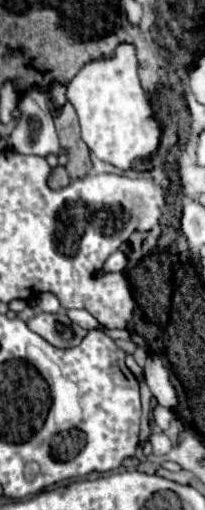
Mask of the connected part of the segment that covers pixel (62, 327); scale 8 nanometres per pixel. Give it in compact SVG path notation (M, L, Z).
M64 310L56 314L38 314L30 318L28 328L36 334L40 334L46 342L50 342L56 348L72 348L78 346L86 330L82 330L78 324L74 324Z

